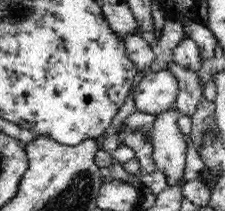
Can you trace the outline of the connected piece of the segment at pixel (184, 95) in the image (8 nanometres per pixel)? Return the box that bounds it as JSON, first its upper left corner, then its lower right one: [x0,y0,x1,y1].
[167,62,205,117]

